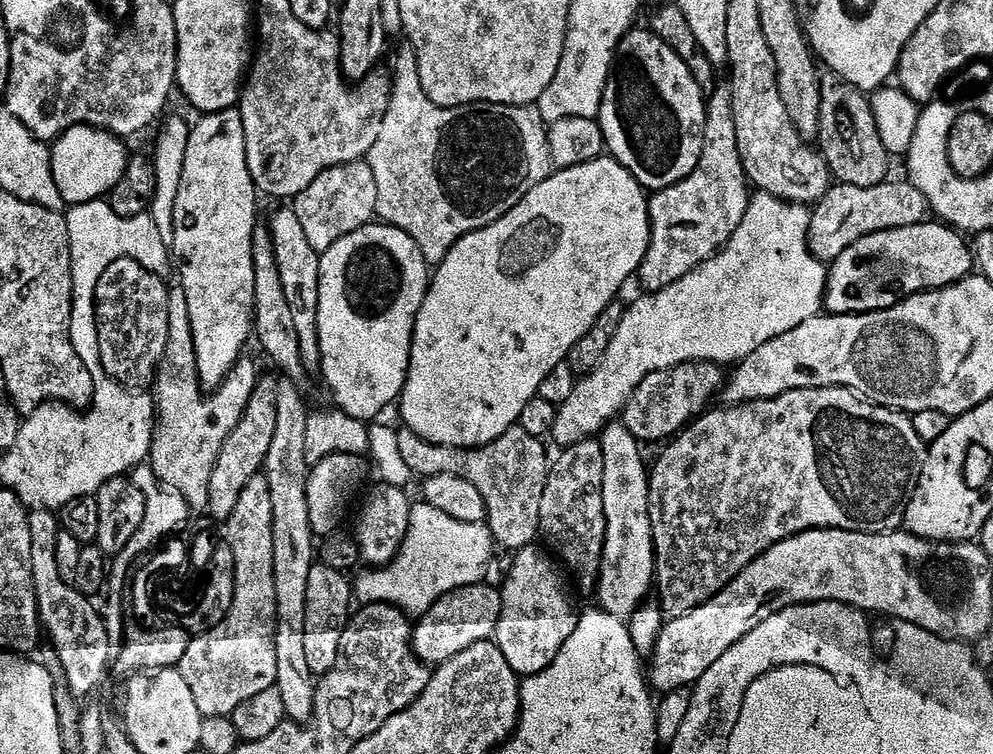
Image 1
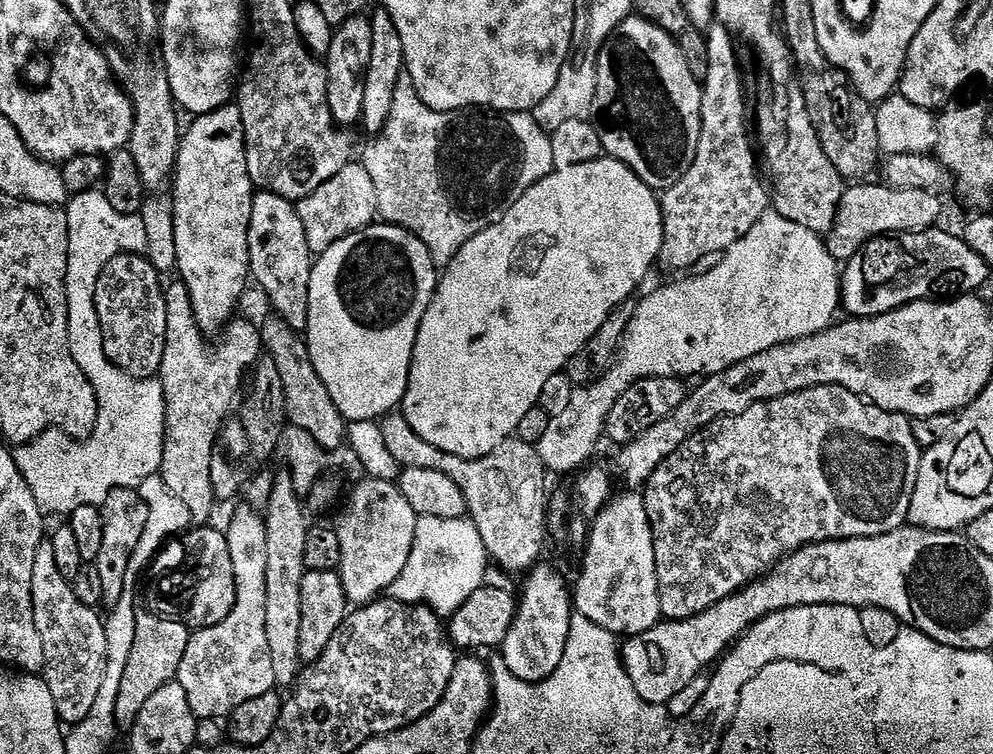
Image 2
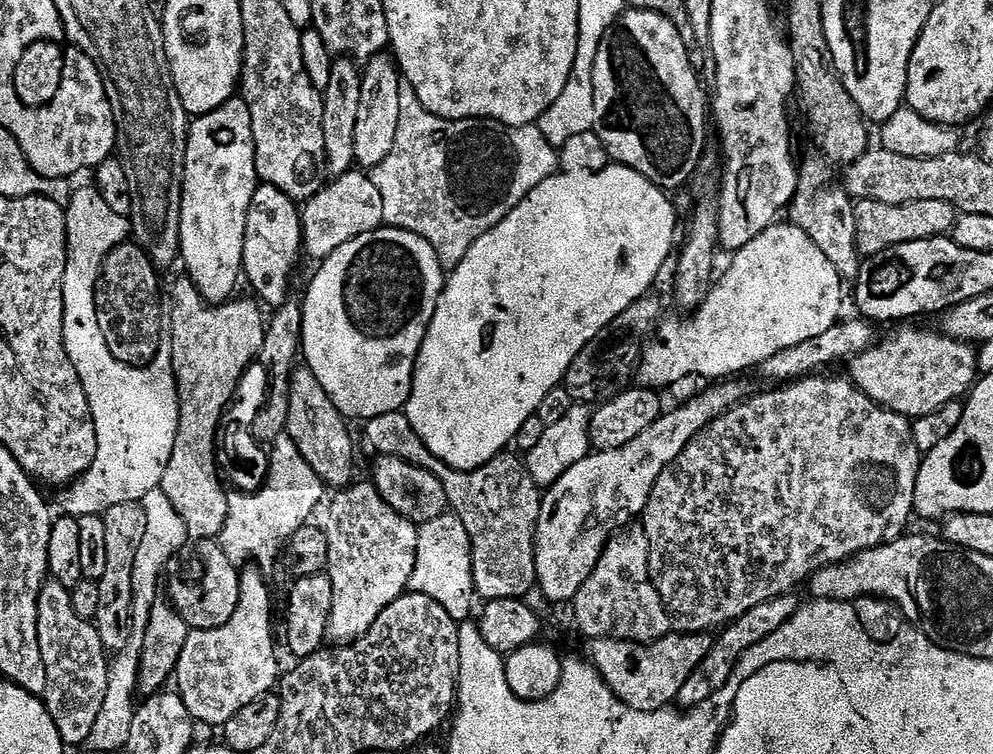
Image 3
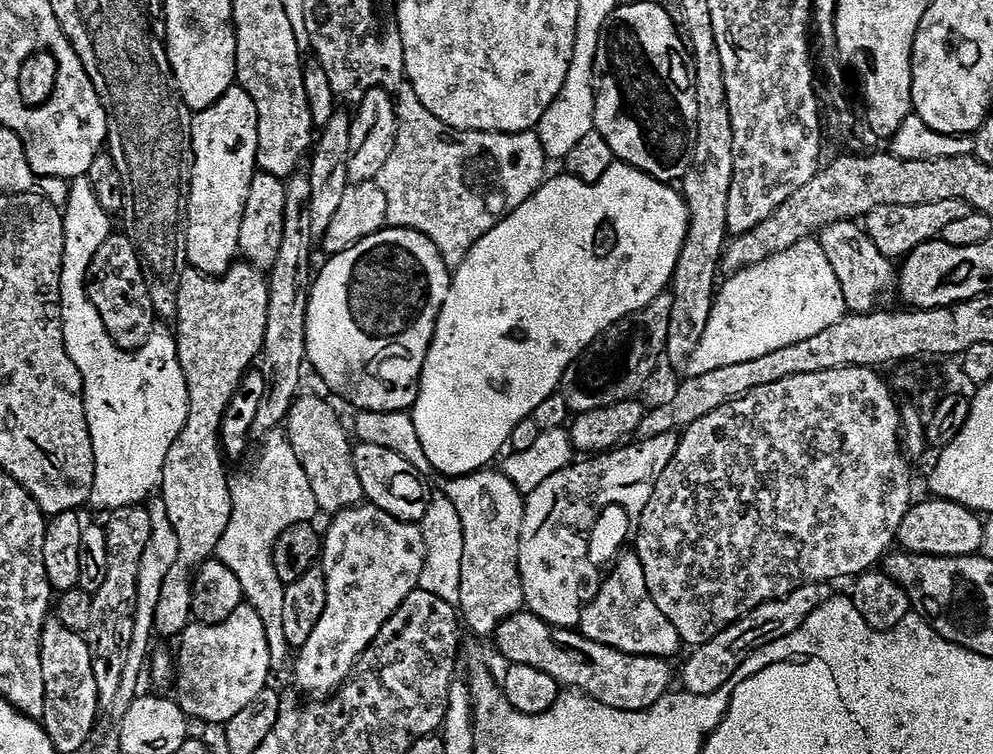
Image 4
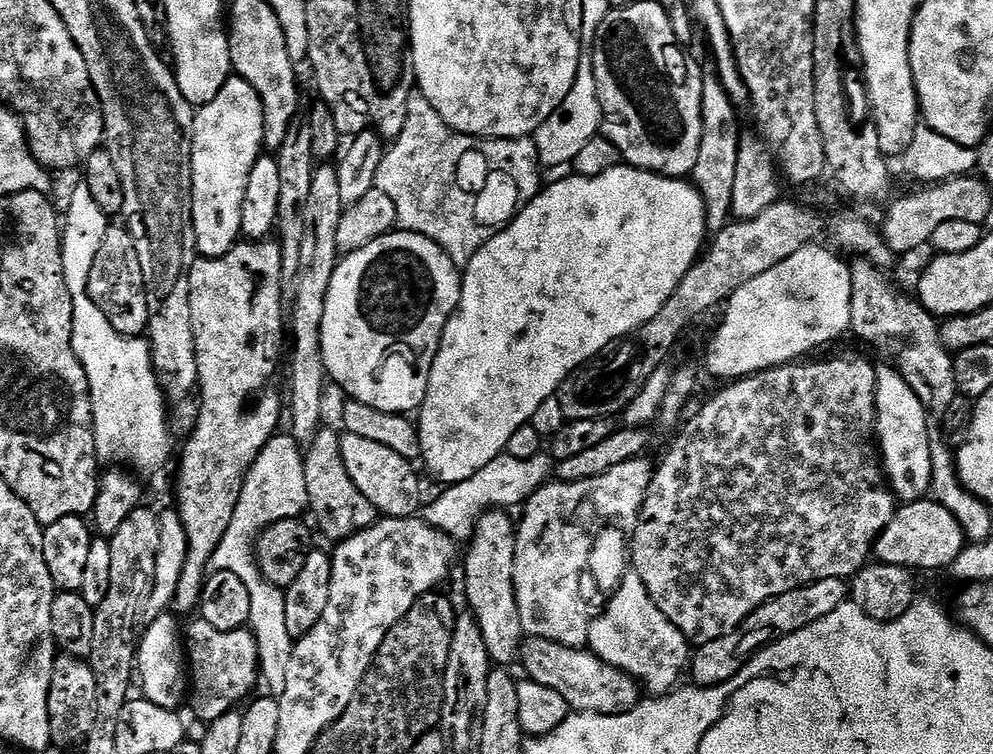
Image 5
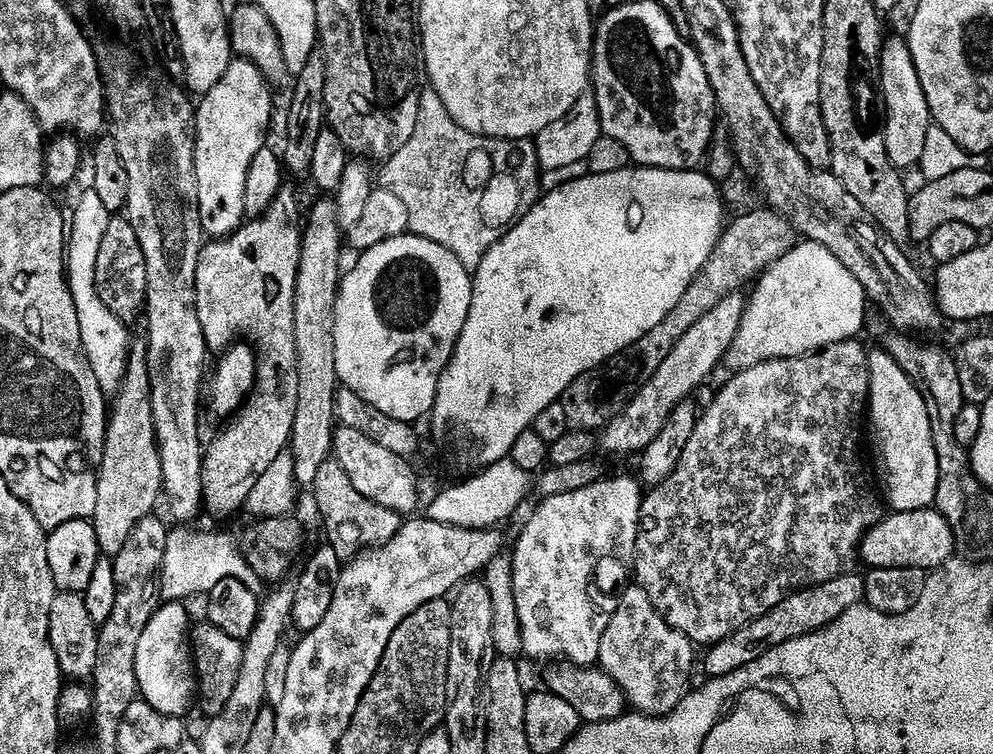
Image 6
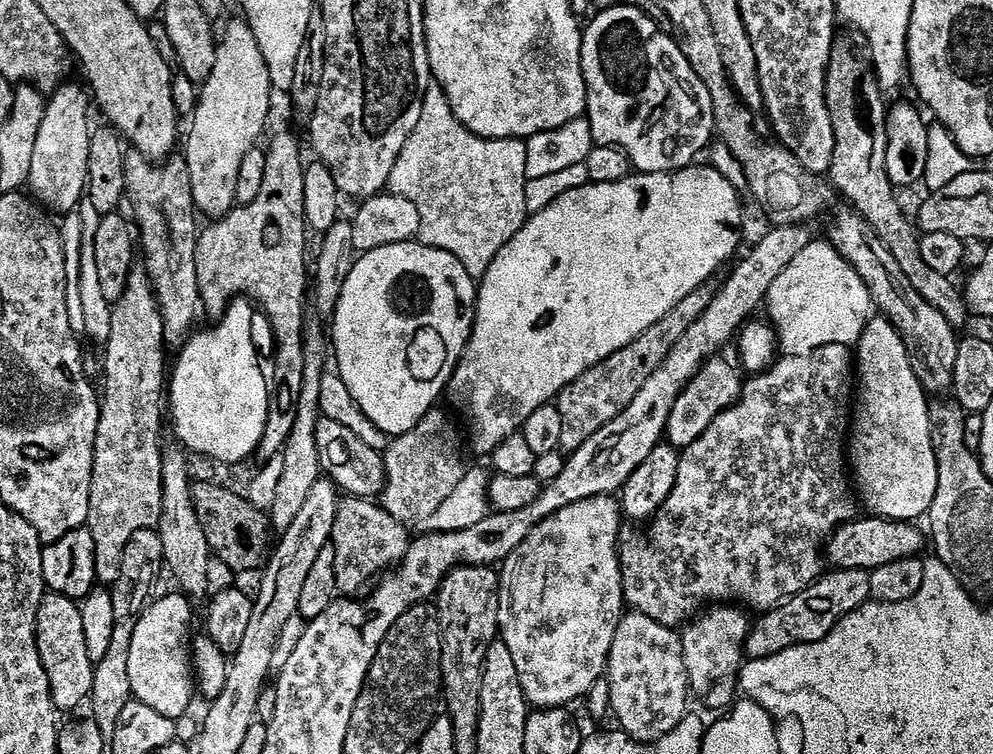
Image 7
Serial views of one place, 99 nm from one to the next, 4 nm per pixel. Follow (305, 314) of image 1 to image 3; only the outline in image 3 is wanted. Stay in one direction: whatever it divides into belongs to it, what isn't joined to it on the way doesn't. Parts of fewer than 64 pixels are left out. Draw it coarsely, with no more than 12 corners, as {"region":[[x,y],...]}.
{"region":[[260,182],[243,275],[265,305],[289,299],[302,257],[297,201]]}

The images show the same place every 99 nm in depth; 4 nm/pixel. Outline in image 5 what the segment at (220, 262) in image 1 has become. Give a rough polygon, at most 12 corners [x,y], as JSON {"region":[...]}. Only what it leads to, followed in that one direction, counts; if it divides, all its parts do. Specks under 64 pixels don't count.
{"region":[[232,76],[192,124],[197,253],[240,235],[261,98]]}

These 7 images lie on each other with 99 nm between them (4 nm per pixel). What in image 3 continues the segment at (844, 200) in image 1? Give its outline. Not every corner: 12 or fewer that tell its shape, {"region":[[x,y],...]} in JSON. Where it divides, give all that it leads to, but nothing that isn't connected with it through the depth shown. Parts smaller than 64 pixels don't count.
{"region":[[856,204],[861,257],[945,235],[952,204]]}

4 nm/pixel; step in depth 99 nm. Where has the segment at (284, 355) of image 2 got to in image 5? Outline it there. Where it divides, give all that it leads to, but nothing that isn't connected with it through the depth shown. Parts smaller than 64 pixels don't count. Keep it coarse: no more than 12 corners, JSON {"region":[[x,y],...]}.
{"region":[[339,431],[304,452],[308,507],[332,542],[369,528],[376,507],[342,462]]}

